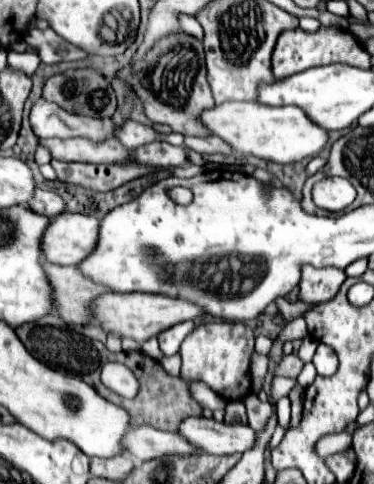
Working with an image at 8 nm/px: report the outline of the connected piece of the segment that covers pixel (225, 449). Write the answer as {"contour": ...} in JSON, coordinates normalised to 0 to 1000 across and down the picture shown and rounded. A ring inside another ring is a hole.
{"contour":[[[503,862],[481,878],[481,895],[561,940],[652,936],[684,919],[684,895],[668,878],[610,878],[551,862]]]}

